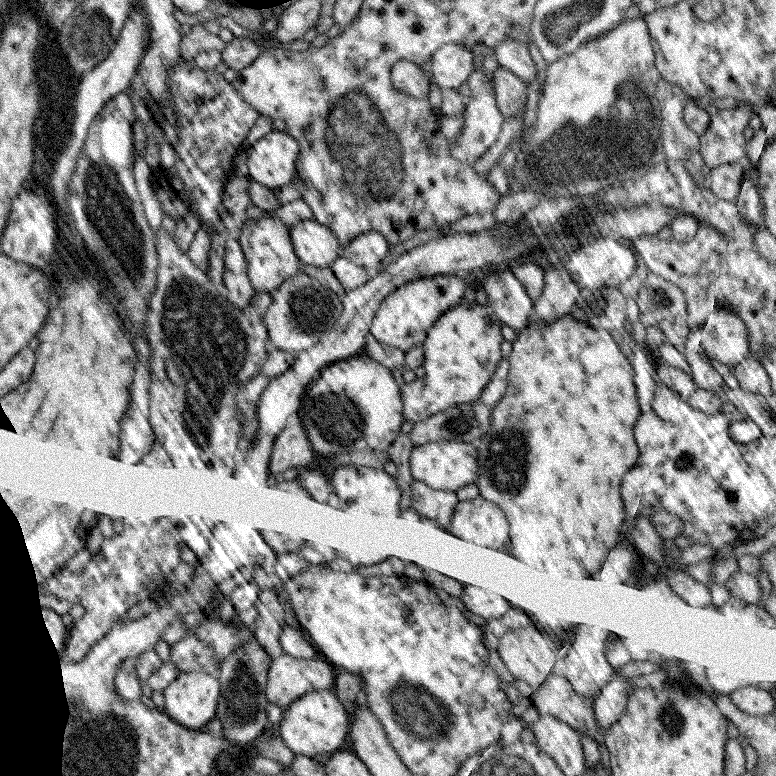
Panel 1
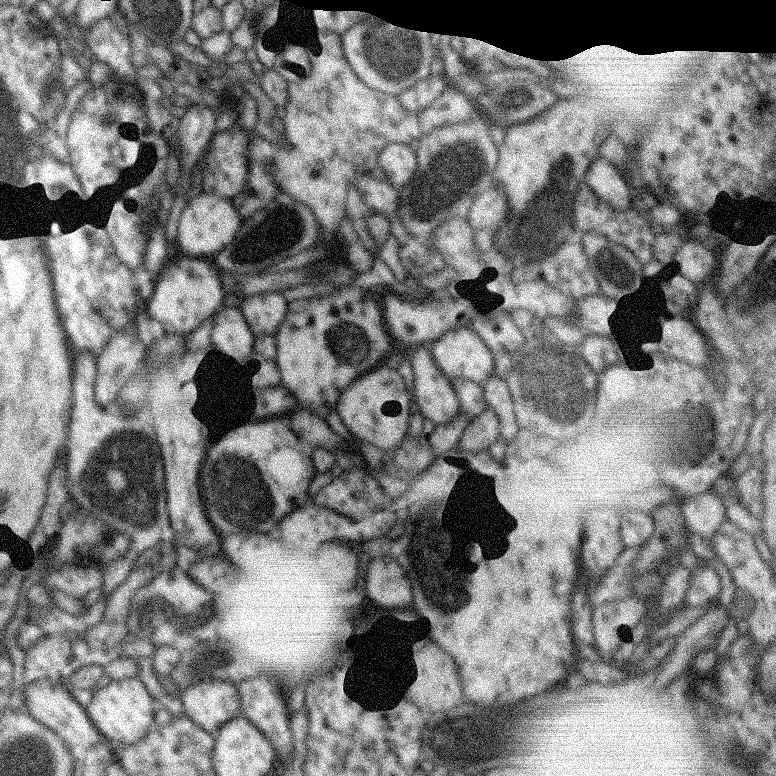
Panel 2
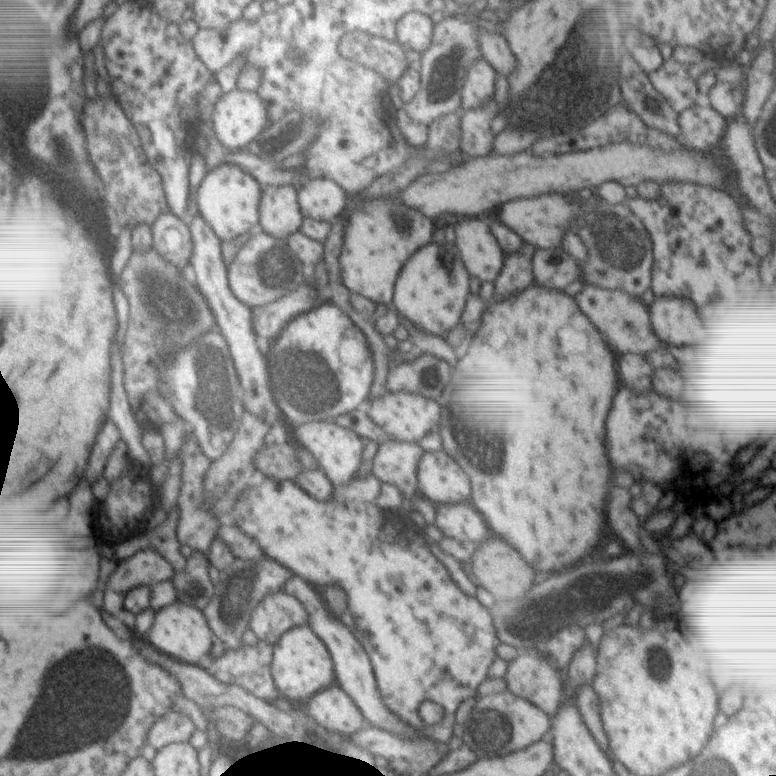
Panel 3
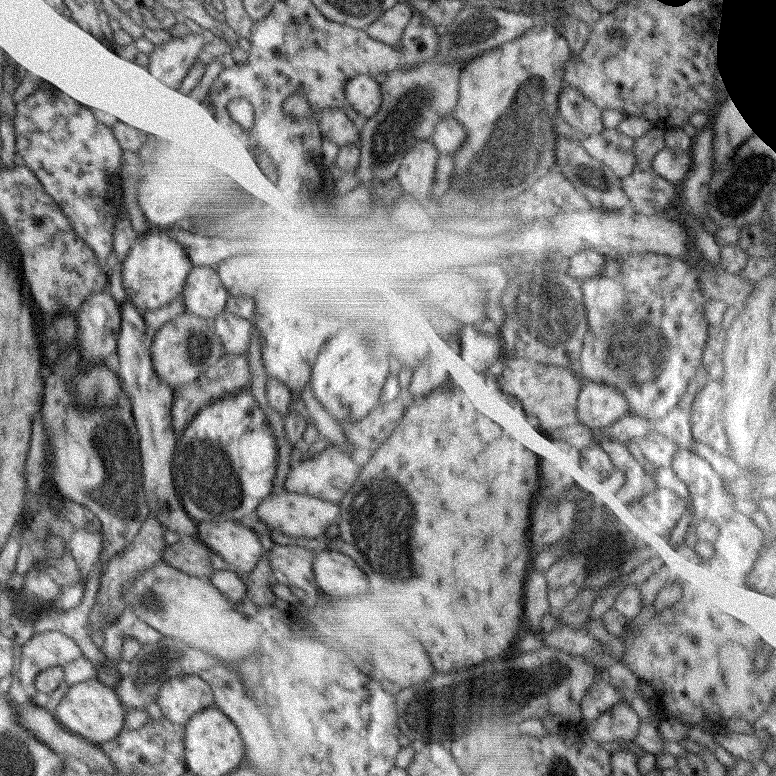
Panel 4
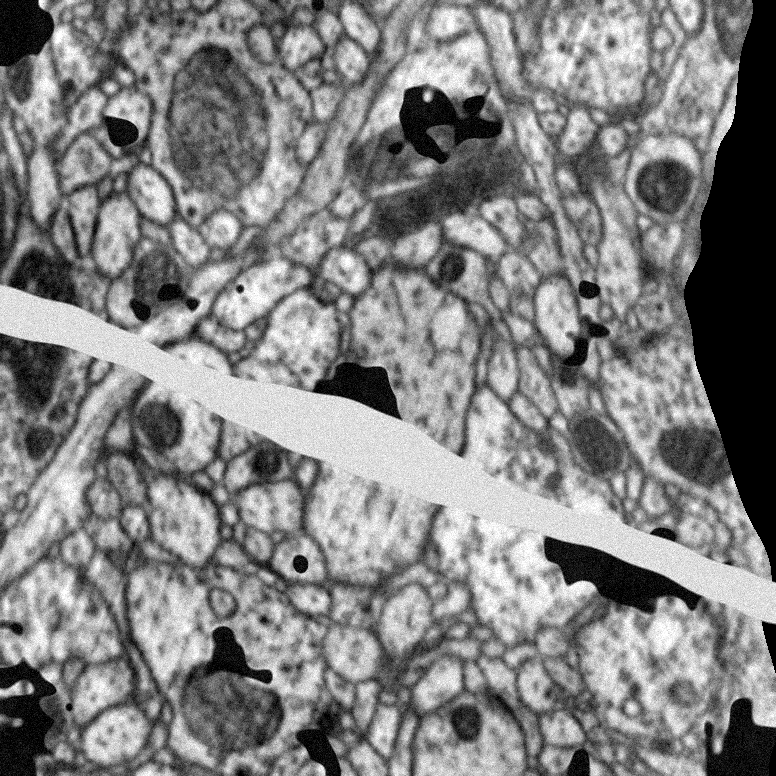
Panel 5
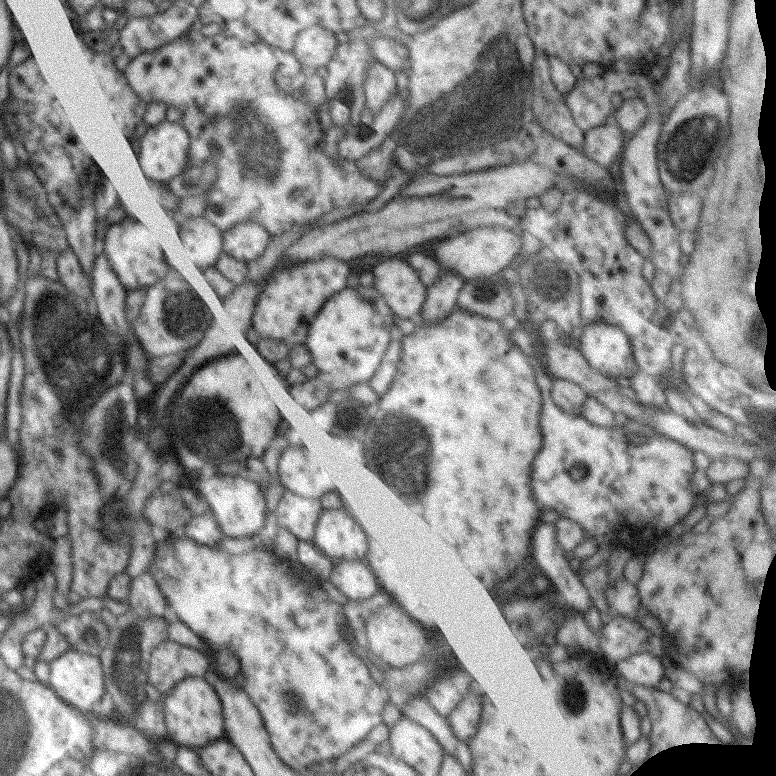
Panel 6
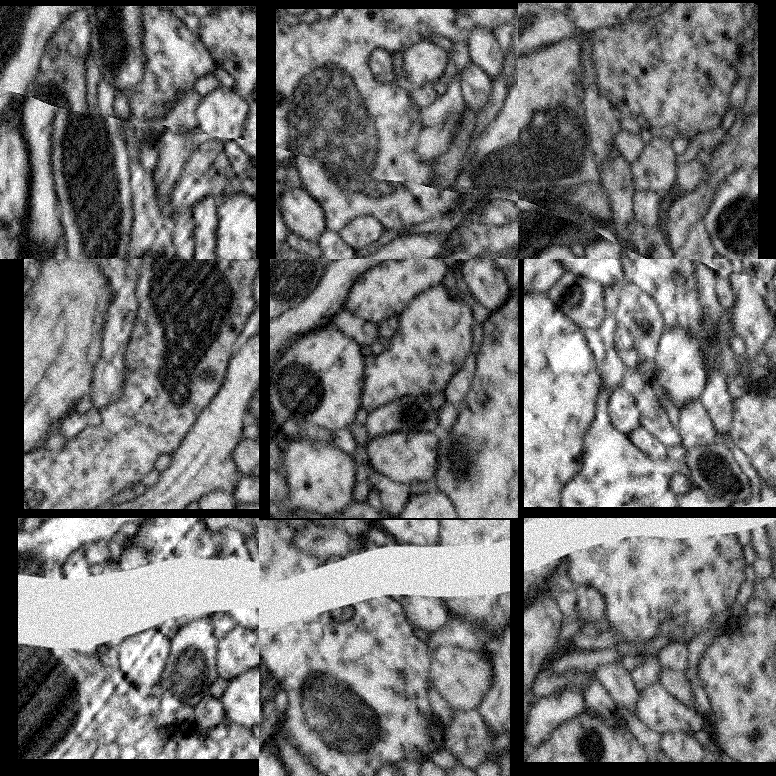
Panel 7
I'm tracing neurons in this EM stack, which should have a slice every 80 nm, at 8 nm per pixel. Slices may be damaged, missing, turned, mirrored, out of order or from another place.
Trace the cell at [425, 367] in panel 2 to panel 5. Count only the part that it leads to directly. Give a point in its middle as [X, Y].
[342, 266]

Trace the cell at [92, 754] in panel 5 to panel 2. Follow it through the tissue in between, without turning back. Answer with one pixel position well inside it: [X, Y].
[242, 756]

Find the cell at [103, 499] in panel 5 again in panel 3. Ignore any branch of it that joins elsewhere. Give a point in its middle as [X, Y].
[280, 461]

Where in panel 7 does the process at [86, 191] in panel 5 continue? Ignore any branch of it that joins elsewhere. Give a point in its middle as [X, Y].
[205, 215]

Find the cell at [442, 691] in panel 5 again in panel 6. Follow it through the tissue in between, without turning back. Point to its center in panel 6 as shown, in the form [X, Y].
[465, 720]

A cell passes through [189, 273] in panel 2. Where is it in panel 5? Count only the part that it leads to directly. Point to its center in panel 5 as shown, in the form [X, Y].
[119, 227]

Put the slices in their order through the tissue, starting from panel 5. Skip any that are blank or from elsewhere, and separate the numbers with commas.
5, 7, 1, 6, 3, 4, 2

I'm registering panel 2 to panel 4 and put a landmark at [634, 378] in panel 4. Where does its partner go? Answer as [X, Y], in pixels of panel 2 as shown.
[673, 448]

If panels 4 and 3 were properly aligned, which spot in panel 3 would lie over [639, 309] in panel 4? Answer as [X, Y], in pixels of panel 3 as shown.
[702, 243]

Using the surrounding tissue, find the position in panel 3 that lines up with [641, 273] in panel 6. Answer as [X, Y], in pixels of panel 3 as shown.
[738, 251]

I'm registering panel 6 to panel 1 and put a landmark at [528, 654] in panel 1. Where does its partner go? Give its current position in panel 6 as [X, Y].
[395, 638]

